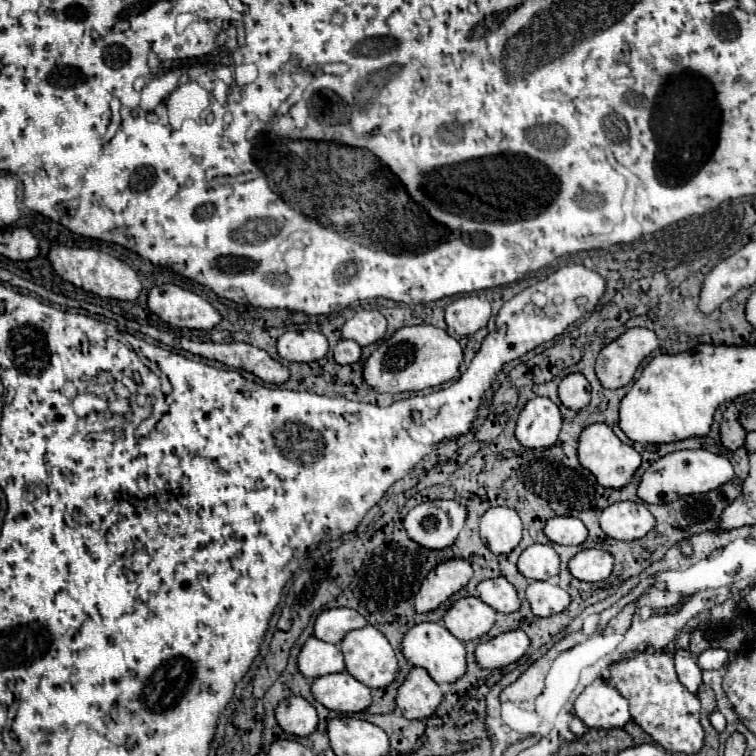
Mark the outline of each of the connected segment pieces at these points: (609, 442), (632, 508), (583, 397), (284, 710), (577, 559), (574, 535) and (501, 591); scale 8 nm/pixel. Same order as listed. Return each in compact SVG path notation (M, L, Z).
M590 424L588 428L582 430L580 438L578 438L578 458L580 464L590 470L598 484L604 488L622 488L628 484L628 480L632 478L632 474L636 472L636 468L640 466L640 454L618 440L618 436L612 432L610 426L606 424Z
M618 502L600 516L600 528L616 540L638 540L654 528L654 516L638 502Z
M568 374L558 386L560 402L570 410L580 410L590 402L590 384L582 374Z
M290 696L276 706L276 720L278 726L294 736L308 736L318 726L316 710L302 698Z
M592 548L592 550L578 552L568 562L568 570L578 580L584 580L584 582L600 582L600 580L606 580L610 576L612 564L614 564L614 558L608 552Z
M556 516L546 520L544 534L554 544L582 544L588 536L582 520L572 516Z
M504 576L482 580L476 586L476 592L478 592L478 598L488 606L492 606L496 612L510 614L510 612L516 612L520 606L520 602L516 602L514 586Z

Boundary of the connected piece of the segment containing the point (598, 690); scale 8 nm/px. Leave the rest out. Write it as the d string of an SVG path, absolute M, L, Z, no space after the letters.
M594 682L574 702L574 714L588 728L622 728L628 716L628 700L604 682Z

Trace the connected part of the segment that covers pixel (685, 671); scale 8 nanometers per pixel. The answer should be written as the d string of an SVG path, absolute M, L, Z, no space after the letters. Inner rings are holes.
M678 648L678 650L674 652L674 662L676 662L678 680L680 680L690 692L696 694L698 686L702 684L702 672L700 672L700 668L696 666L696 658L694 658L688 650Z

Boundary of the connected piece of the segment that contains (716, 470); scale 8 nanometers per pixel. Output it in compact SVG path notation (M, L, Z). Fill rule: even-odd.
M680 450L666 454L650 464L650 468L642 474L638 484L638 498L650 504L668 504L682 496L690 494L702 494L708 490L714 490L722 484L726 484L734 474L732 464L728 458L712 454L708 450Z

